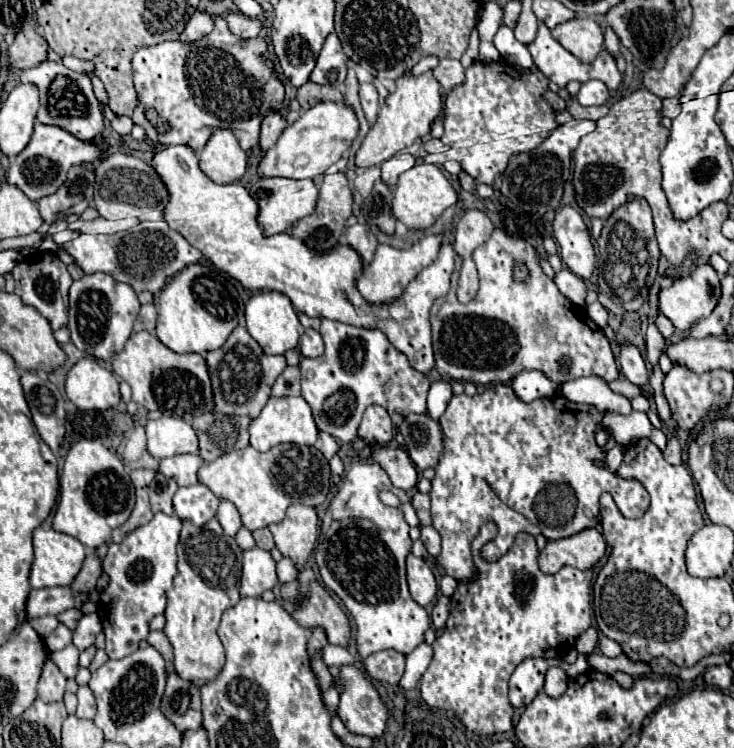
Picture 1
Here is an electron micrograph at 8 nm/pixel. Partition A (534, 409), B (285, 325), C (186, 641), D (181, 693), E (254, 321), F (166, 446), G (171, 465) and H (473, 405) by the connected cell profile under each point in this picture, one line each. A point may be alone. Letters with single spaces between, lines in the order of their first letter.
A H
B E
C
D
F
G

